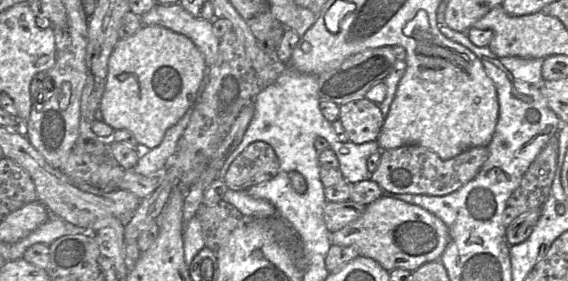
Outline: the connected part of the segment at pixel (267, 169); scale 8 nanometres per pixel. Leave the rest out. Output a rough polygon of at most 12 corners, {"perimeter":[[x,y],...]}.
{"perimeter":[[255,141],[232,162],[223,181],[243,191],[271,180],[279,160]]}

